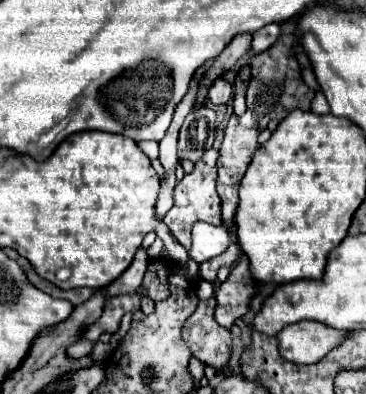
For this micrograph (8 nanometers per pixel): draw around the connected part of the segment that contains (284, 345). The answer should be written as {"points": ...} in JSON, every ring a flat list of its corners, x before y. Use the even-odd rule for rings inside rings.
{"points":[[297,322,285,326,277,334,279,354,295,364,315,364,319,362,333,346,345,340,349,332,333,330,319,322]]}

